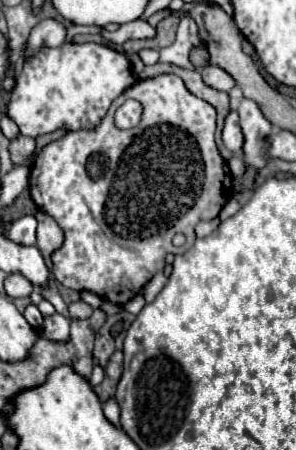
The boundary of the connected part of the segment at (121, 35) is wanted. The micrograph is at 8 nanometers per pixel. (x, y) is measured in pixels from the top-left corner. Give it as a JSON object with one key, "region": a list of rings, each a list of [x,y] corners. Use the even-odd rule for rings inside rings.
{"region":[[[135,19],[135,21],[131,21],[131,23],[121,25],[115,33],[109,33],[109,31],[103,29],[101,35],[107,37],[109,41],[117,43],[117,45],[123,45],[123,43],[129,41],[129,39],[147,39],[147,37],[153,37],[153,35],[155,35],[155,29],[153,29],[147,21]]]}

